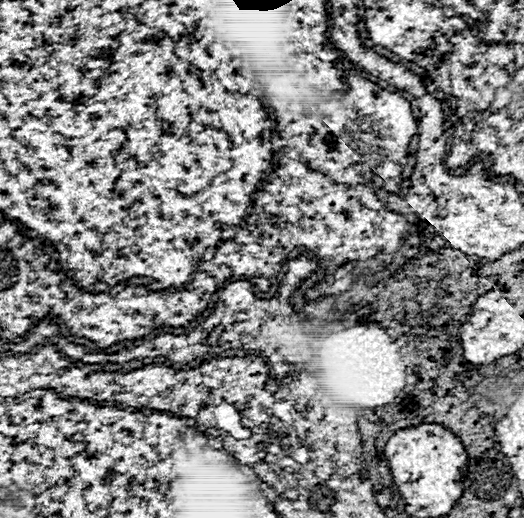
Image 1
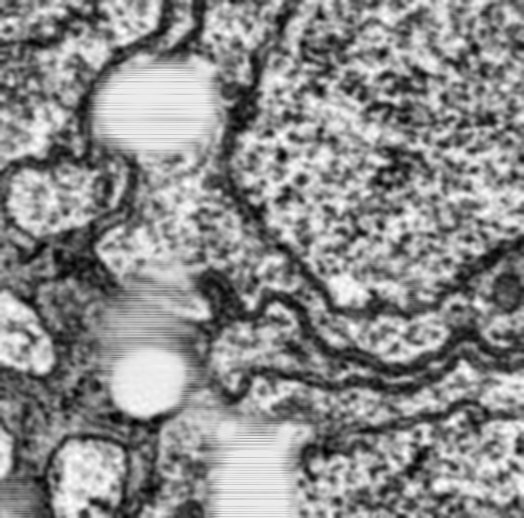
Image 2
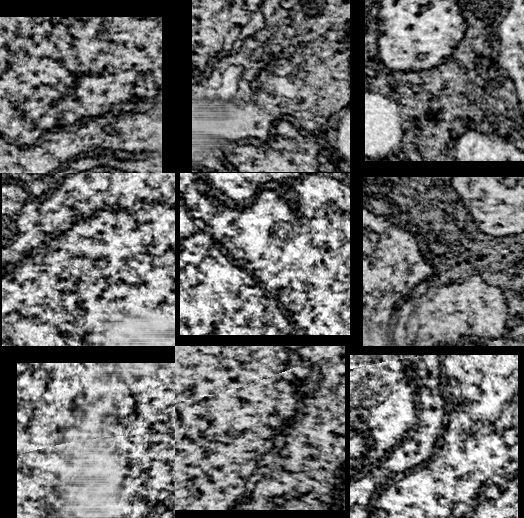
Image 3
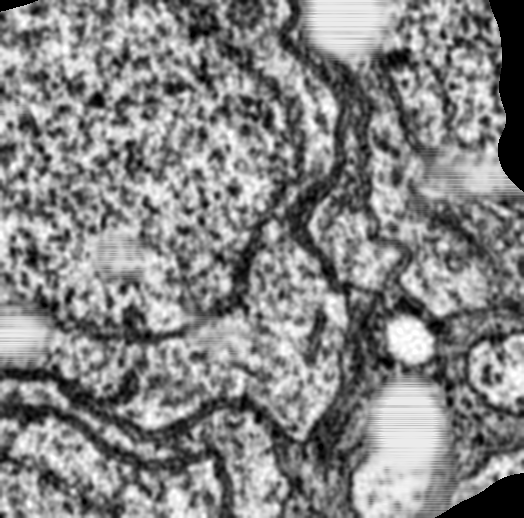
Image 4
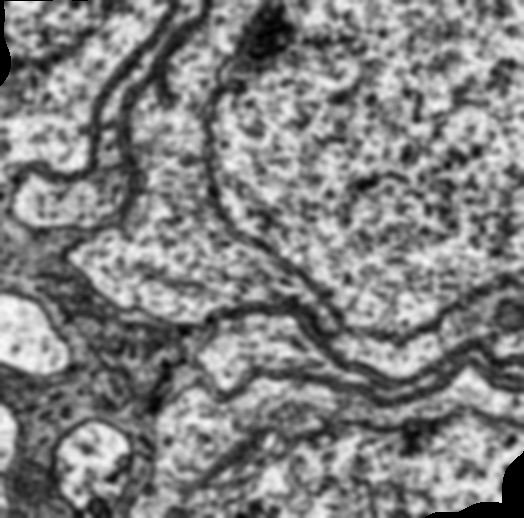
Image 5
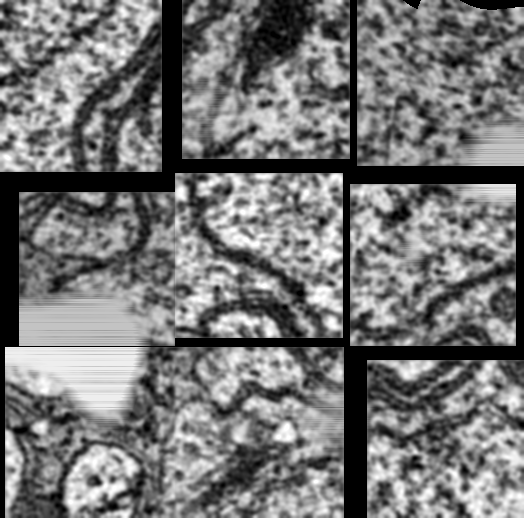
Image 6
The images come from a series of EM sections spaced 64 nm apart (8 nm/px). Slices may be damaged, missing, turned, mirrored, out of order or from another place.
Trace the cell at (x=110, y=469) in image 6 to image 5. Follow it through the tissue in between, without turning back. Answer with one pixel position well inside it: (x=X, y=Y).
(x=82, y=460)

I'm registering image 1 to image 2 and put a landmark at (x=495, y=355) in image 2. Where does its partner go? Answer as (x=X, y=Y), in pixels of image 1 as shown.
(x=15, y=343)

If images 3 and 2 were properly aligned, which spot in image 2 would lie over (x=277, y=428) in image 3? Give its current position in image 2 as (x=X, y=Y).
(x=257, y=72)

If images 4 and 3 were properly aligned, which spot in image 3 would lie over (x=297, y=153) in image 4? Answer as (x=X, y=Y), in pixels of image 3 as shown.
(x=154, y=201)

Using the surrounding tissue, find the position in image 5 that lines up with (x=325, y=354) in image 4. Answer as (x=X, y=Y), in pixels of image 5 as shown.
(x=150, y=292)

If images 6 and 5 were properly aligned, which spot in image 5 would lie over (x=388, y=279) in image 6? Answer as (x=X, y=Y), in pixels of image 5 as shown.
(x=398, y=295)

